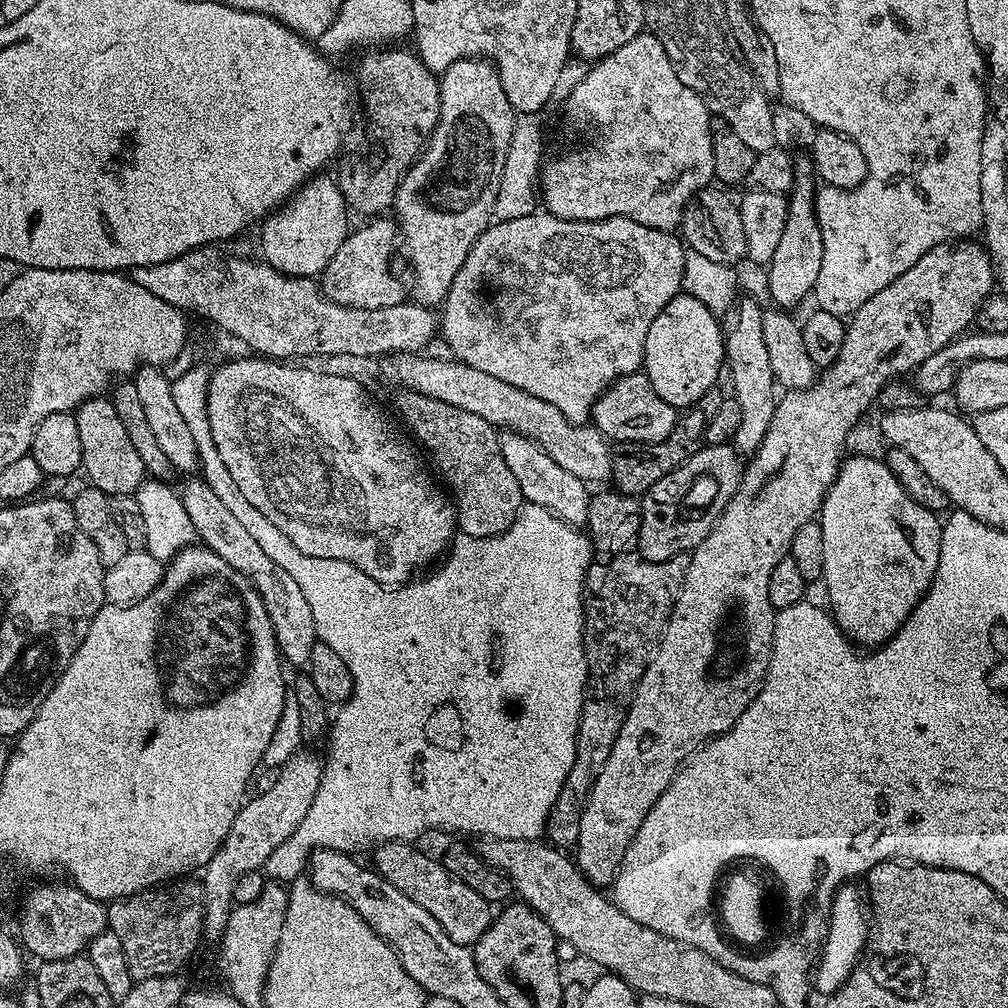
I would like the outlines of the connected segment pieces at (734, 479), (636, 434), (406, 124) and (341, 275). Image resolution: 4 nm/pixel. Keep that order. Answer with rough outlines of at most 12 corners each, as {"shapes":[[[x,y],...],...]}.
{"shapes":[[[731,443],[697,448],[640,505],[641,558],[691,553],[740,488]],[[643,371],[600,395],[591,423],[609,441],[647,446],[677,409]],[[372,52],[355,83],[368,153],[340,168],[349,209],[396,203],[440,113],[416,55]],[[398,228],[349,231],[322,273],[325,296],[382,310],[405,303],[392,273]]]}

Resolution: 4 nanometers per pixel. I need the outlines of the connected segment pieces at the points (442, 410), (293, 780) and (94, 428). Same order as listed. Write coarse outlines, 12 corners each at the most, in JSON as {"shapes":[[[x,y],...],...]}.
{"shapes":[[[407,390],[396,408],[454,501],[457,529],[505,532],[525,499],[497,429]],[[296,751],[202,869],[203,939],[223,941],[242,874],[302,823],[324,760]],[[111,399],[75,409],[87,483],[131,496],[142,458]]]}

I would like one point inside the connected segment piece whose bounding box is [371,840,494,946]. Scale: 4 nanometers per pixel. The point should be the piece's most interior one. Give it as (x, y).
(464, 915)

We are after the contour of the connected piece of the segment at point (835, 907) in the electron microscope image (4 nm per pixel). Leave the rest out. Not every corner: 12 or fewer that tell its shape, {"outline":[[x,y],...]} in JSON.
{"outline":[[856,886],[830,901],[828,934],[814,968],[827,998],[856,969],[870,904]]}

